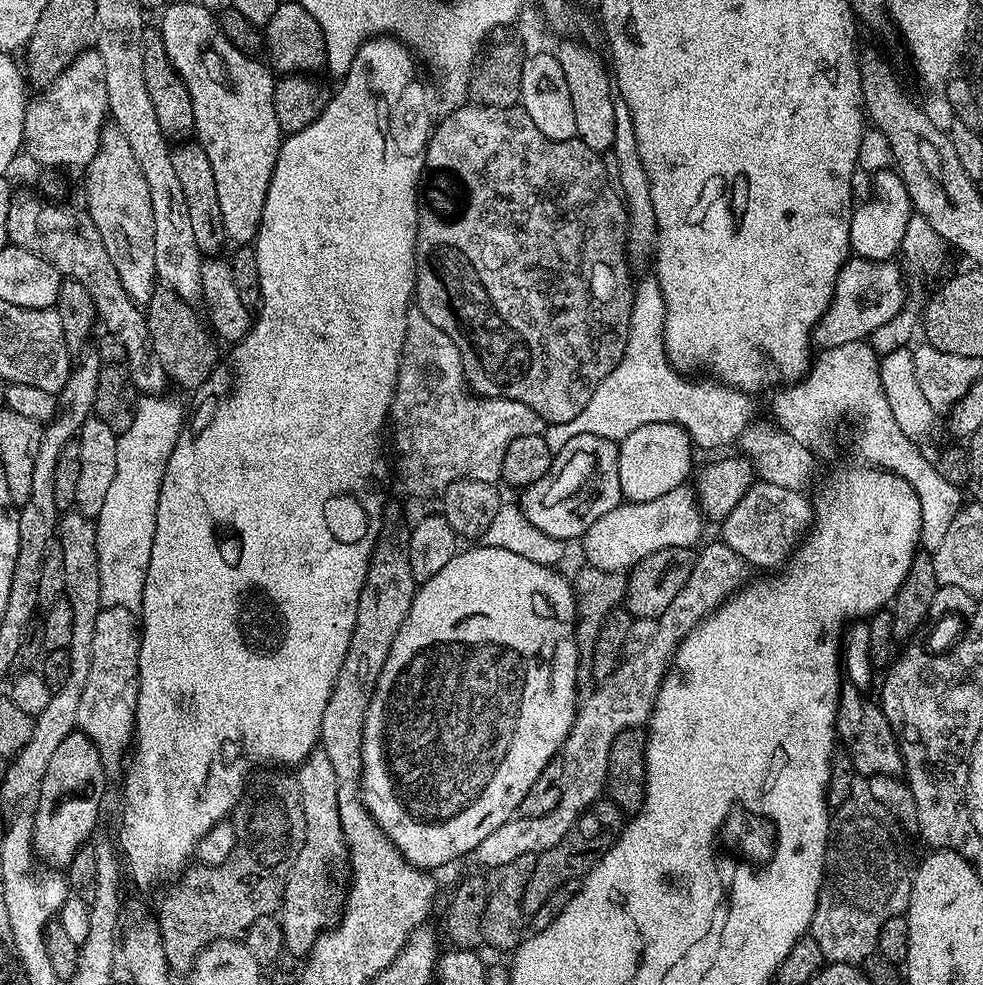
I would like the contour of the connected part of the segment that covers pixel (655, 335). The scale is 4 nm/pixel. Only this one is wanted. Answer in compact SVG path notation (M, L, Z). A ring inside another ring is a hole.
M648 276L644 279L646 280L641 284L639 281L633 289L630 330L626 338L626 350L618 366L614 366L614 370L610 370L610 374L602 378L598 390L594 390L590 402L586 402L586 410L582 410L582 414L578 414L578 417L572 418L570 422L548 424L545 427L544 441L553 455L560 453L562 447L579 434L598 434L607 440L619 442L634 430L651 424L679 424L691 436L692 443L697 449L724 448L727 444L735 445L745 427L753 419L752 404L748 401L751 400L749 393L719 382L687 384L684 381L687 379L673 368L664 349L665 298L660 284L653 277Z

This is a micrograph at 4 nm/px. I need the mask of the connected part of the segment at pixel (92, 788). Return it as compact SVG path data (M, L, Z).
M79 730L71 732L54 749L53 756L50 757L50 763L46 766L46 774L42 774L42 782L38 789L36 800L36 817L30 820L30 839L37 857L40 856L48 864L62 864L68 866L77 851L84 844L93 839L97 831L96 819L100 816L100 803L104 800L104 779L106 773L104 763L98 754L98 746L90 742L90 738Z

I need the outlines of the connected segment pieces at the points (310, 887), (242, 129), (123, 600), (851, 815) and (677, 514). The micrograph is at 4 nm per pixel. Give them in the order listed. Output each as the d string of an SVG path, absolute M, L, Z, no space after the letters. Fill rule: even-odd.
M323 748L313 749L299 765L296 777L302 794L306 838L287 875L278 919L285 949L304 958L311 953L316 940L342 916L350 893L350 855L339 816L337 774Z
M169 3L158 21L162 42L174 70L190 90L194 102L195 139L206 150L214 166L218 185L218 206L222 206L224 234L229 241L248 246L260 228L262 206L276 156L280 153L282 133L274 118L276 80L267 63L247 56L226 39L220 21L200 4Z
M148 394L137 399L134 422L130 422L130 430L117 435L118 462L114 465L114 479L110 481L110 491L102 502L102 510L94 518L100 603L106 608L136 610L139 609L142 602L146 570L150 566L150 550L156 533L158 494L162 490L162 478L166 474L166 462L185 427L183 410L172 400L160 399L164 398L156 394Z
M867 790L857 791L835 809L830 820L828 854L824 857L824 882L820 886L820 897L810 929L818 946L822 946L825 961L859 965L868 955L876 952L883 924L890 922L890 918L907 913L913 869L910 864L908 868L908 844L900 828L903 828L901 821L895 820L890 810L886 810L886 806L882 806Z
M686 484L644 503L624 502L608 511L581 537L582 550L589 567L621 572L664 548L693 547L702 532L704 518L695 491Z

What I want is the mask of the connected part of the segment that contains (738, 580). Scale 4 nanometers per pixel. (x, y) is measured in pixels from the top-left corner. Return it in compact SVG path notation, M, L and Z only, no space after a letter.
M715 542L699 549L694 570L690 570L690 578L686 578L686 586L678 590L674 602L670 602L670 606L666 606L666 610L662 610L662 614L656 617L654 638L650 638L650 642L646 642L642 650L625 655L620 665L605 680L599 681L595 685L596 689L585 700L583 697L579 701L572 729L568 732L562 749L564 785L558 806L554 806L550 814L542 814L542 818L517 815L498 826L498 830L486 837L478 849L478 857L485 864L485 869L502 866L520 854L539 854L550 850L550 846L562 842L578 817L601 799L608 782L608 755L614 738L624 728L647 725L660 683L673 663L677 646L709 612L718 608L745 583L744 570L745 560L726 544Z

